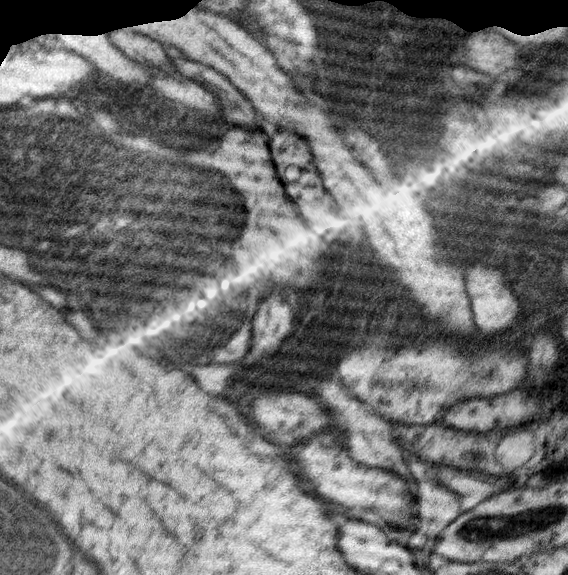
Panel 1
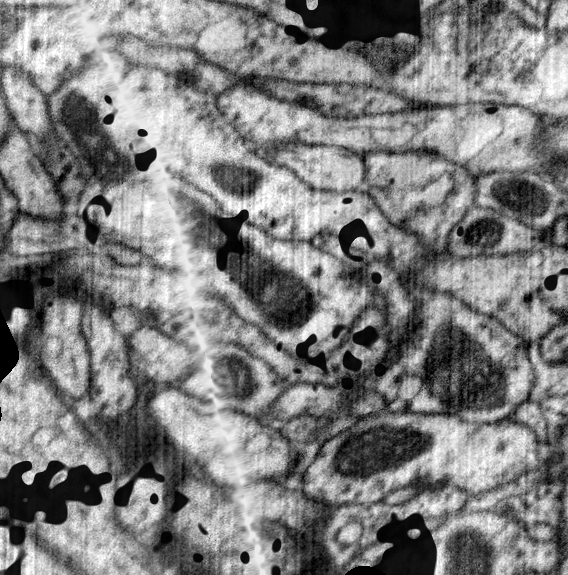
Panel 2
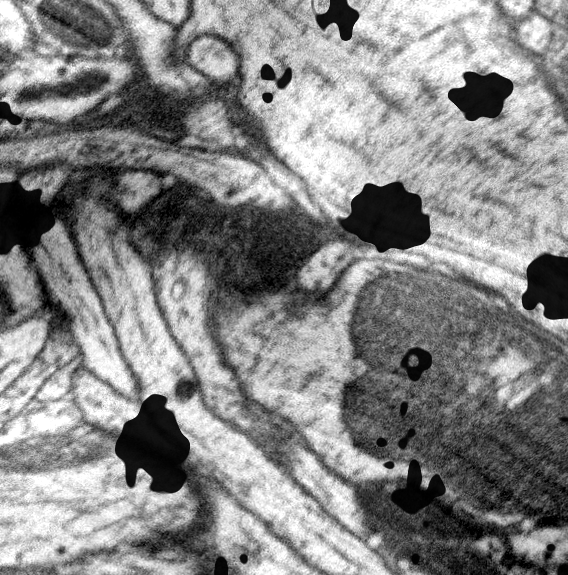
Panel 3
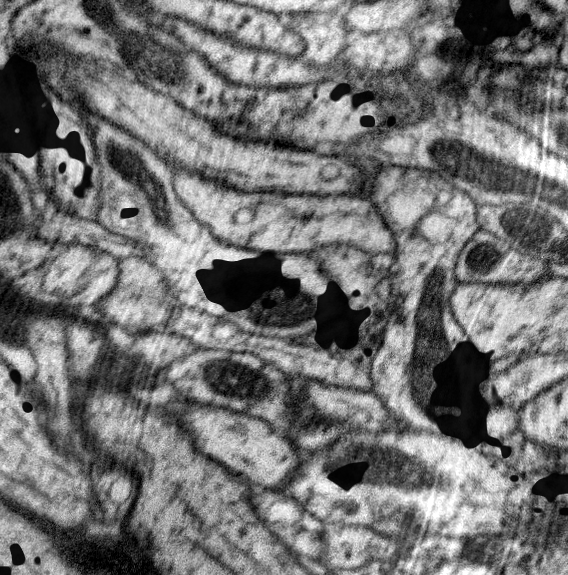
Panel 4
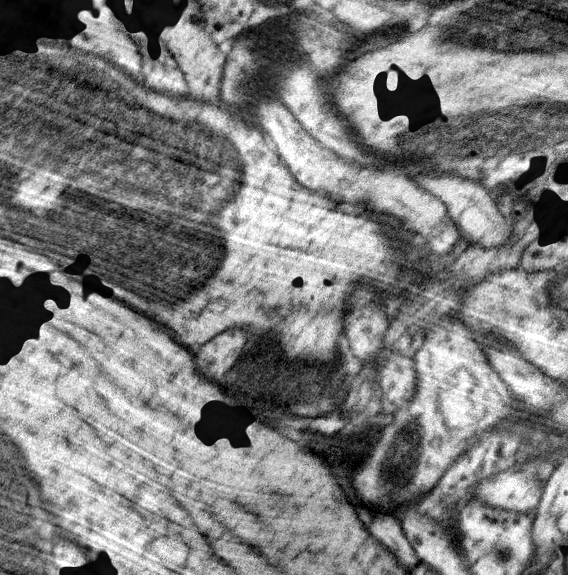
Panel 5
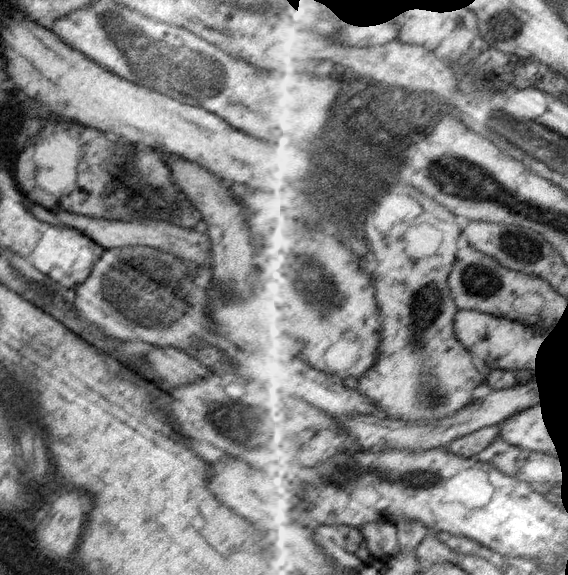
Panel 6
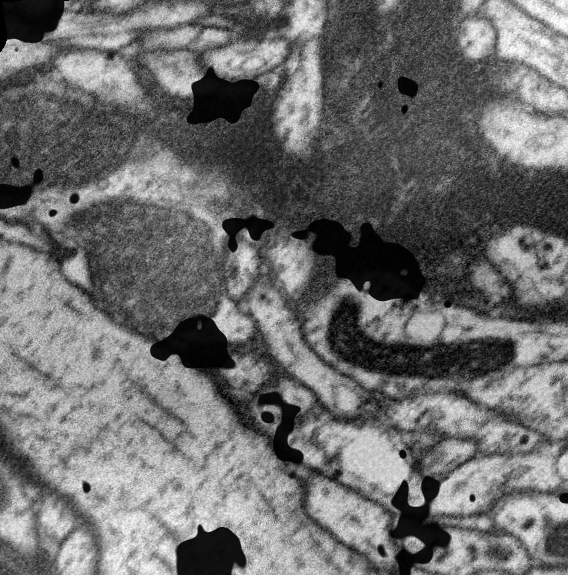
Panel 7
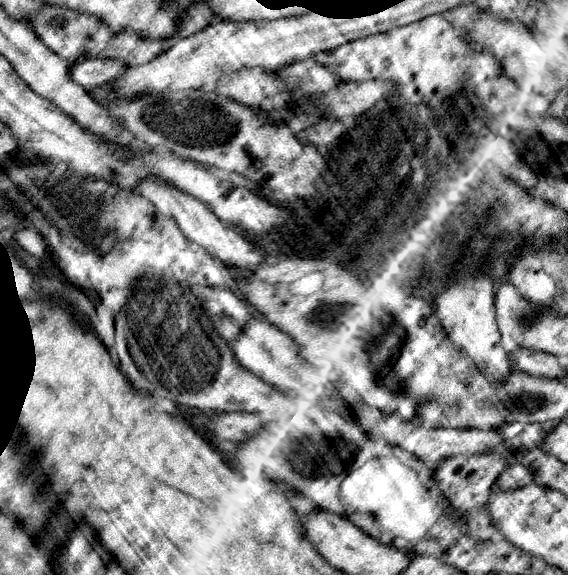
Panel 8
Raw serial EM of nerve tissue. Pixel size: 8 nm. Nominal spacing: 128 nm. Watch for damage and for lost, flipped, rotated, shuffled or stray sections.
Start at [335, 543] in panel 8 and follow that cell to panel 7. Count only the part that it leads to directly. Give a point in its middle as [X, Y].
[360, 523]

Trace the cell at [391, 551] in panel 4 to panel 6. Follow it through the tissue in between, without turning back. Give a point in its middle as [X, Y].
[346, 547]

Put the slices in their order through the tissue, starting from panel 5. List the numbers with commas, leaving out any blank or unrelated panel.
5, 3, 1, 7, 8, 6, 4, 2

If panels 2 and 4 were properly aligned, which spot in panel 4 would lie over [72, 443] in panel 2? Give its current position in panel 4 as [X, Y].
[52, 425]

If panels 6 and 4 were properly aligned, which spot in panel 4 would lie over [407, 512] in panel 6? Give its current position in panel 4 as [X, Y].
[430, 517]

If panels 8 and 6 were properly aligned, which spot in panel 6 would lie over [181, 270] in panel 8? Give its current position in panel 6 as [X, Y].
[171, 216]

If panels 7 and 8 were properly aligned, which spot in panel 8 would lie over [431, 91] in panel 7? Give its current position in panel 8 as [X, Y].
[461, 154]

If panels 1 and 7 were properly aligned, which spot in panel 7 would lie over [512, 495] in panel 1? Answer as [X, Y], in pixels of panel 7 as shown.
[506, 452]

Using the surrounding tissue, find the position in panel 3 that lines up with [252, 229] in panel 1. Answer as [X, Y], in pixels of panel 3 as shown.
[342, 388]

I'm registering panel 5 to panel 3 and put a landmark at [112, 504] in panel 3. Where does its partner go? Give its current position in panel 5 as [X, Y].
[449, 78]

